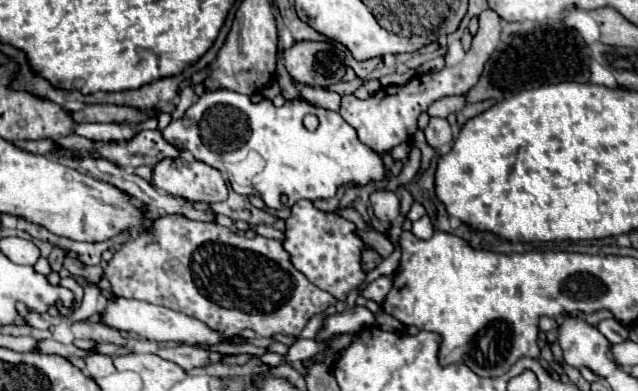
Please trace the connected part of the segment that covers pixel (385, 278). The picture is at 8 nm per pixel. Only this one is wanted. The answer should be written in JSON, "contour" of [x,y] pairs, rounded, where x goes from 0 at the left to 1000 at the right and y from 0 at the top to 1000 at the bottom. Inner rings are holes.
{"contour":[[[597,703],[597,708],[591,708],[588,719],[582,719],[582,724],[569,739],[569,760],[597,775],[597,770],[607,760],[607,749],[610,749],[613,734],[616,734],[616,703]]]}

